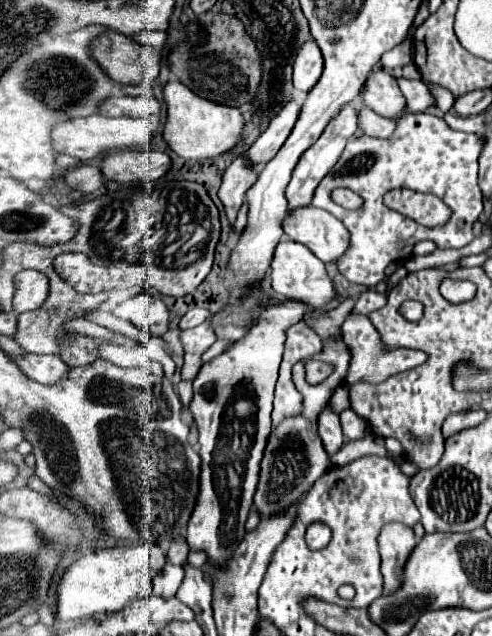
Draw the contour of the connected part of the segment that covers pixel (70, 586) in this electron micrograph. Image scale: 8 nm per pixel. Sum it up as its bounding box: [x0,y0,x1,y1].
[56,544,166,620]

